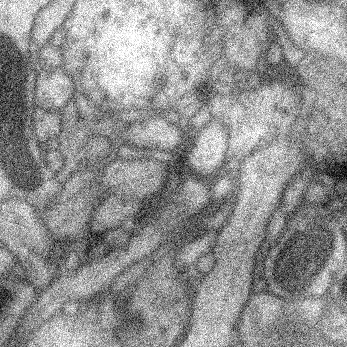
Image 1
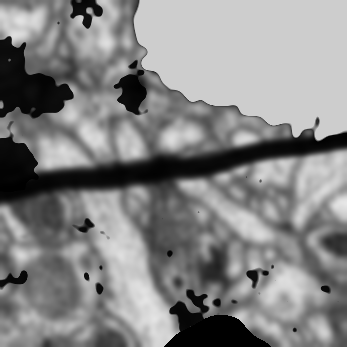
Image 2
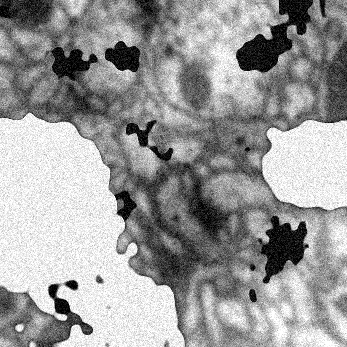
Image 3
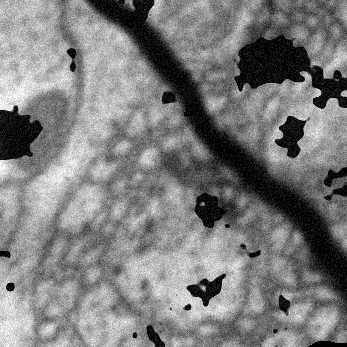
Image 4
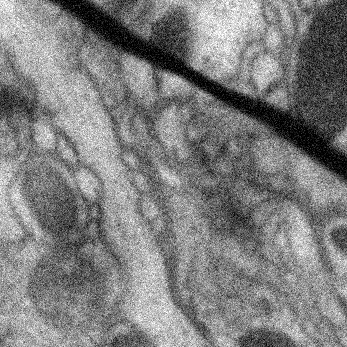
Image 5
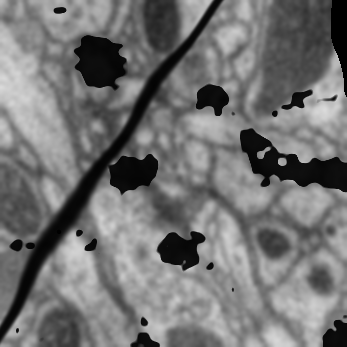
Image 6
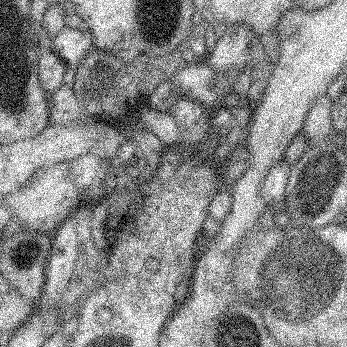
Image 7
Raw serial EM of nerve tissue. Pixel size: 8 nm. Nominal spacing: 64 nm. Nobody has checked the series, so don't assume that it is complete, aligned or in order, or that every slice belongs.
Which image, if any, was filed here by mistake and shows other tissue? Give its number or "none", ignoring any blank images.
4

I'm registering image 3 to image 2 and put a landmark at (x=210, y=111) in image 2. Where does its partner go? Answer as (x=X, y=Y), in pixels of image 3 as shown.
(x=222, y=128)

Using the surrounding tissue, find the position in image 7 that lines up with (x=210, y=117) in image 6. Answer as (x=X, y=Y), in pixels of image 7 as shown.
(x=78, y=130)

